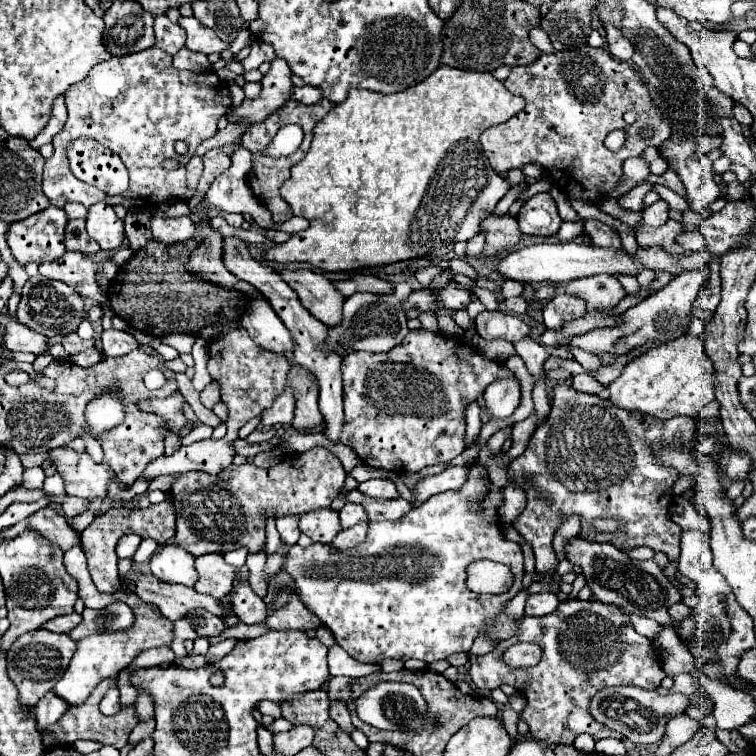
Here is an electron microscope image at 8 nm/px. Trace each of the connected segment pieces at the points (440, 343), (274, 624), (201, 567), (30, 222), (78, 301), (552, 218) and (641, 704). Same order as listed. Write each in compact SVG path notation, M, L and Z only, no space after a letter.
M420 330L410 332L402 346L384 354L352 352L342 360L342 376L346 402L340 442L350 446L366 466L394 472L420 472L424 466L450 462L466 450L464 408L474 402L488 384L498 378L512 378L514 374L504 364L488 360L460 344L458 338Z
M284 568L270 578L264 602L270 610L266 624L272 630L308 630L320 626L318 616L300 602L294 590L294 578Z
M222 554L198 556L196 558L196 570L200 574L200 580L196 582L198 592L210 594L216 600L230 594L234 578L236 578L236 568L226 564Z
M50 206L46 212L34 214L22 222L10 224L10 228L6 232L6 240L8 240L8 246L12 250L12 256L18 260L20 266L26 266L30 262L44 264L44 262L58 260L66 252L66 246L64 246L66 224L68 224L66 212L62 208L56 208L56 206Z
M40 274L28 278L28 282L24 284L22 298L20 298L20 304L16 308L16 320L22 326L28 326L30 330L52 338L58 334L64 336L68 332L76 332L84 318L86 318L84 298L74 288L70 288L62 282L56 282L56 280L42 278Z
M544 192L544 194L536 194L522 206L518 214L518 224L524 234L548 238L548 236L556 236L562 218L558 216L554 198L548 192Z
M616 686L600 690L590 702L590 714L604 726L624 734L634 744L654 744L660 742L664 736L664 726L670 718L680 712L686 712L688 696L684 694L670 694L660 696L656 690L642 690L636 686Z

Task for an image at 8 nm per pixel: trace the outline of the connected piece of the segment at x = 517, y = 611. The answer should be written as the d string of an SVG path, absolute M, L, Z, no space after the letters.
M524 588L524 590L520 590L520 592L516 594L516 598L506 606L506 614L512 616L514 620L520 620L520 618L524 616L524 602L526 602L526 598L528 598L528 590Z

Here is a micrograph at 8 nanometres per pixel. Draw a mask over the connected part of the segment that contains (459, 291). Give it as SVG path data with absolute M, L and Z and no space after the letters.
M452 282L446 284L442 290L436 292L438 296L438 302L442 308L448 308L448 310L460 310L460 308L466 308L468 302L472 302L472 294L464 288L456 288Z

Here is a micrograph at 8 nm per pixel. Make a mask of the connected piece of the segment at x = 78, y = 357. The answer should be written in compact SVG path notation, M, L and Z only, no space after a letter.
M92 348L92 350L82 350L82 352L74 354L74 356L72 356L72 362L78 364L78 366L84 366L84 368L86 368L86 366L94 366L94 364L98 364L102 358L104 358L104 354L102 354L100 350Z

